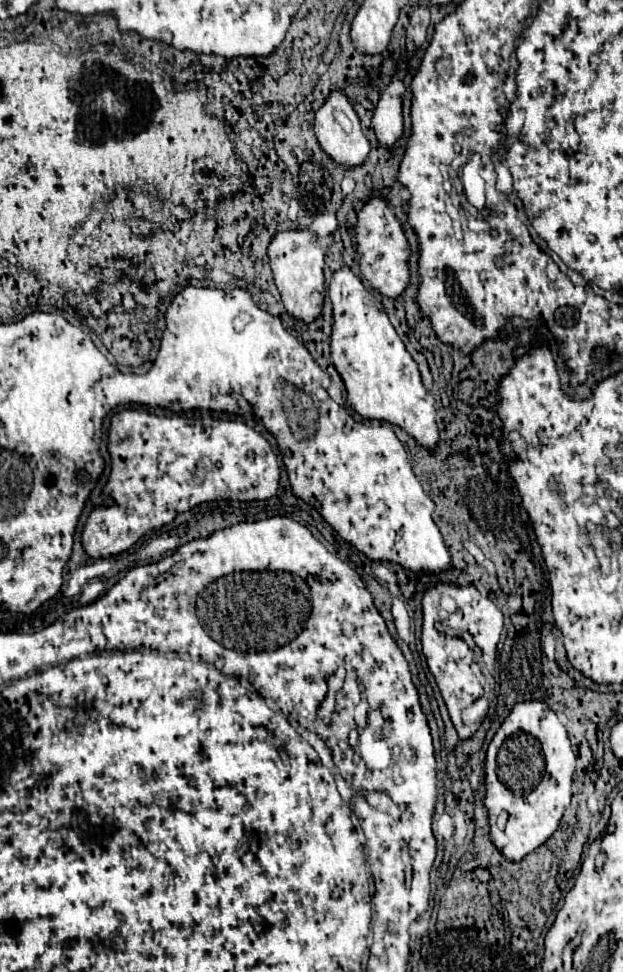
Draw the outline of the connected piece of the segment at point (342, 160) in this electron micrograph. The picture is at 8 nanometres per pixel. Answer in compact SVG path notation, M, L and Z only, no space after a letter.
M332 89L328 99L324 101L324 105L316 111L316 119L314 119L314 133L318 137L318 143L320 147L340 165L344 167L354 167L354 165L360 165L370 147L368 147L368 139L366 135L362 133L362 125L360 125L360 119L356 115L356 111L352 109L346 93L342 89Z

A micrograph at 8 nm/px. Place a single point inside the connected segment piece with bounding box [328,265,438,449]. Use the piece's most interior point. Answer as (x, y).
(382, 381)

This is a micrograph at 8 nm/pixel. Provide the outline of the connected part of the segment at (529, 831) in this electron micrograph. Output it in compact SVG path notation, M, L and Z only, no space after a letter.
M522 701L516 703L510 715L504 719L500 729L496 731L492 743L488 745L486 753L486 809L490 823L496 823L496 817L502 809L510 813L506 829L500 831L498 827L490 827L490 835L494 845L504 853L504 857L512 861L520 861L524 855L538 849L556 829L562 819L566 805L571 802L572 773L576 769L576 755L572 751L568 731L558 721L556 713L544 701Z

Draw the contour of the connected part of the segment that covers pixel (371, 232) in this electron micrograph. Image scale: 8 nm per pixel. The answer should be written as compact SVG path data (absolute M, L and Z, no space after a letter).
M370 199L358 213L358 257L366 281L386 297L398 297L408 283L408 241L384 199Z

